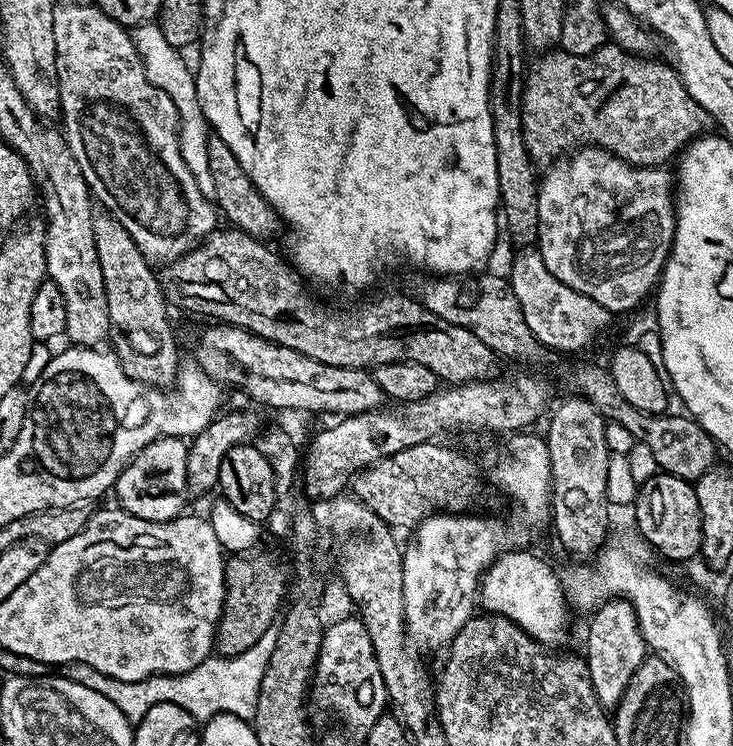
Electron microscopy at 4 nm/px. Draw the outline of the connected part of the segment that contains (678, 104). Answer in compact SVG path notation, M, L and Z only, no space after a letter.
M611 42L605 44L604 47L589 56L570 54L563 50L553 50L543 53L543 55L537 59L540 61L538 61L533 68L531 65L530 71L527 73L524 81L524 94L520 98L522 134L526 142L528 155L532 157L537 165L546 164L545 166L548 166L582 148L604 148L607 152L611 152L617 160L624 160L628 164L633 164L639 168L664 166L667 165L666 162L671 156L672 159L679 157L680 153L683 152L692 141L697 140L699 136L713 131L714 121L706 110L702 110L702 106L698 106L698 102L694 102L694 98L690 98L690 94L684 89L682 78L677 74L671 63L664 61L663 64L662 61L656 59L657 58L649 58L647 56L636 56L632 52L628 52L624 48L620 48L617 44Z

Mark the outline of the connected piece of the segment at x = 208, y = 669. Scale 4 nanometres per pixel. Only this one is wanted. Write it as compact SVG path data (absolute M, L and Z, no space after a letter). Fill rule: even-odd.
M276 621L270 624L269 629L258 638L258 642L240 655L211 656L180 675L151 676L140 683L120 682L118 679L103 676L98 670L85 664L63 665L62 672L68 679L82 686L90 686L90 690L98 690L98 694L109 698L122 714L126 714L129 724L133 726L140 724L151 706L161 705L162 702L181 706L198 722L208 721L218 714L230 714L251 721L257 713L258 691L261 690L266 666L274 654L280 630L280 623Z

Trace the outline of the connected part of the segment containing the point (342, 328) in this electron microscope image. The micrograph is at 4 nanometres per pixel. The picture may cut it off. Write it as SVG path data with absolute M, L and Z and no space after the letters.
M231 226L225 227L223 230L217 230L211 236L204 237L203 241L196 245L192 251L184 256L180 256L177 260L173 260L167 265L162 272L163 289L167 295L167 299L173 305L181 304L188 312L201 312L204 316L213 316L211 319L216 322L225 324L233 324L236 328L244 328L248 332L260 336L264 340L269 340L275 344L286 346L290 350L298 350L306 358L314 358L318 362L322 362L326 366L342 366L343 368L362 368L365 370L374 370L383 364L402 364L405 360L414 362L418 366L426 366L426 370L434 370L437 381L443 382L448 386L461 385L466 383L474 383L475 380L487 380L493 375L492 372L498 363L496 353L490 350L490 346L486 346L486 342L481 342L479 338L474 338L474 334L470 334L470 330L462 330L462 326L454 326L454 322L446 322L446 318L438 318L438 314L434 314L430 310L426 310L419 299L403 296L400 292L388 292L385 296L372 296L369 300L364 300L361 304L356 304L353 308L323 308L320 304L312 301L312 296L307 292L305 281L299 272L276 252L268 249L269 245L263 240L256 240L252 236L239 232L237 228Z

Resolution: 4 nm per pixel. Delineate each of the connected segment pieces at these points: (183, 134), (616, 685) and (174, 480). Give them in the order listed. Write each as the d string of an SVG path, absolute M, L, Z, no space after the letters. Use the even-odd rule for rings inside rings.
M156 22L133 27L130 35L138 50L138 58L142 58L144 63L146 78L150 78L150 82L154 86L166 90L166 94L170 94L170 98L178 110L182 159L186 162L186 166L190 166L190 174L194 174L194 178L198 182L198 190L202 190L202 194L207 200L215 201L214 178L210 174L210 154L208 153L210 135L208 119L202 114L202 106L198 102L196 93L196 77L193 69L191 67L188 69L188 64L184 61L185 53L166 42L165 35L162 34L160 25Z
M613 598L601 604L595 612L591 613L588 624L588 669L590 682L594 686L594 694L605 710L614 710L620 704L630 678L634 678L634 670L642 666L646 658L646 645L638 618L634 614L634 606L623 598Z
M160 436L146 446L122 470L115 482L114 493L119 507L150 522L174 520L185 511L188 466L188 449L185 441L178 436Z

